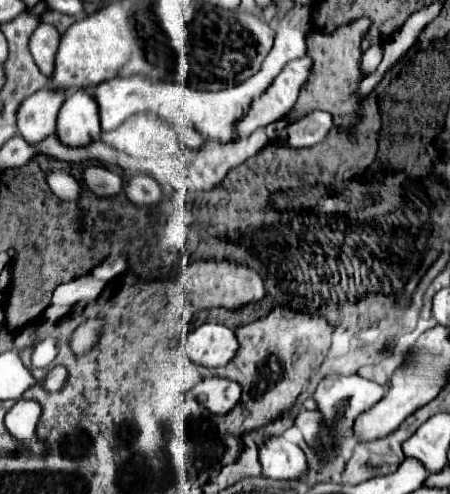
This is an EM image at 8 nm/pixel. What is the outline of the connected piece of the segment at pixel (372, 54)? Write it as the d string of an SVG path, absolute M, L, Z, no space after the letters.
M373 44L373 46L369 48L369 54L363 54L363 58L361 58L363 74L365 74L365 76L373 74L373 72L377 70L377 66L381 64L381 60L383 60L383 46L381 46L381 44Z

